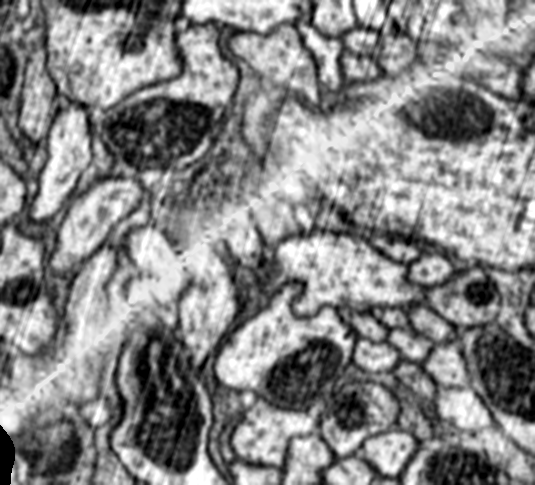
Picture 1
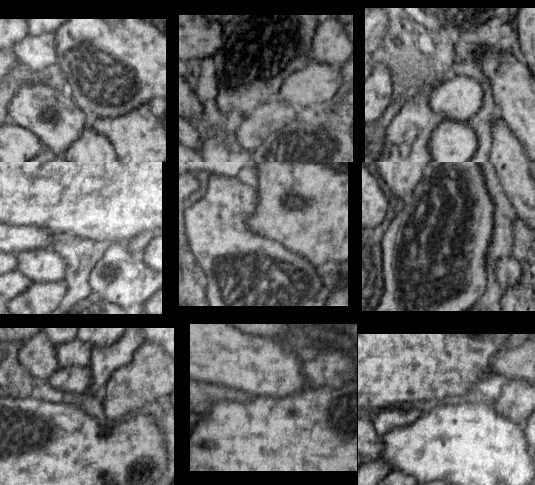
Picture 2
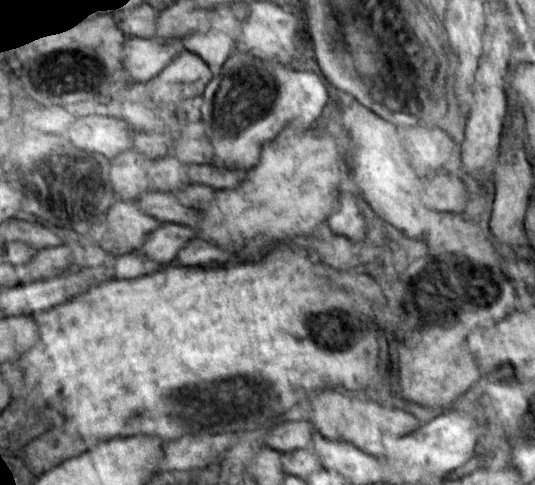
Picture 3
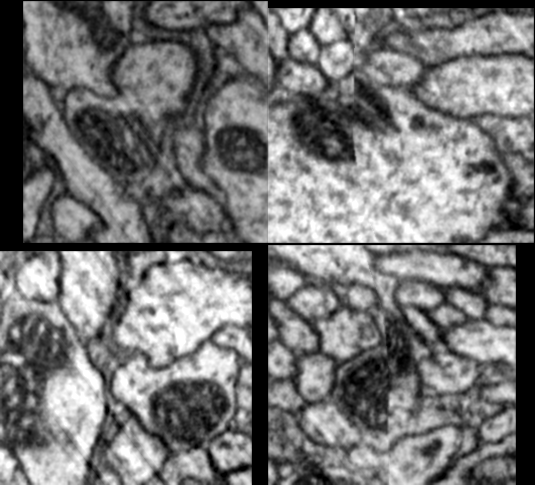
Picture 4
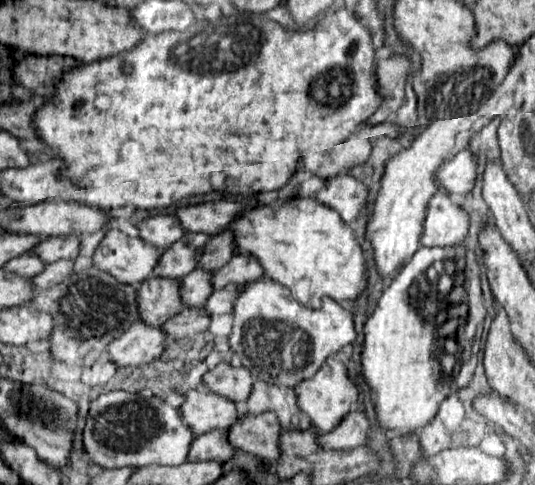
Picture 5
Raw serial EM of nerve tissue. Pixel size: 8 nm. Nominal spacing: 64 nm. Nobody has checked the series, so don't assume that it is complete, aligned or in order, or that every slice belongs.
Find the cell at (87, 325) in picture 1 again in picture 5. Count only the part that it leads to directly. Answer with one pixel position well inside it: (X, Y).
(509, 372)

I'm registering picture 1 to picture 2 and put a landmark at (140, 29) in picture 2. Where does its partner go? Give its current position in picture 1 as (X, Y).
(267, 324)

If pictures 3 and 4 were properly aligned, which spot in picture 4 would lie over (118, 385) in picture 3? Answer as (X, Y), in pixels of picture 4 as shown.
(437, 161)

